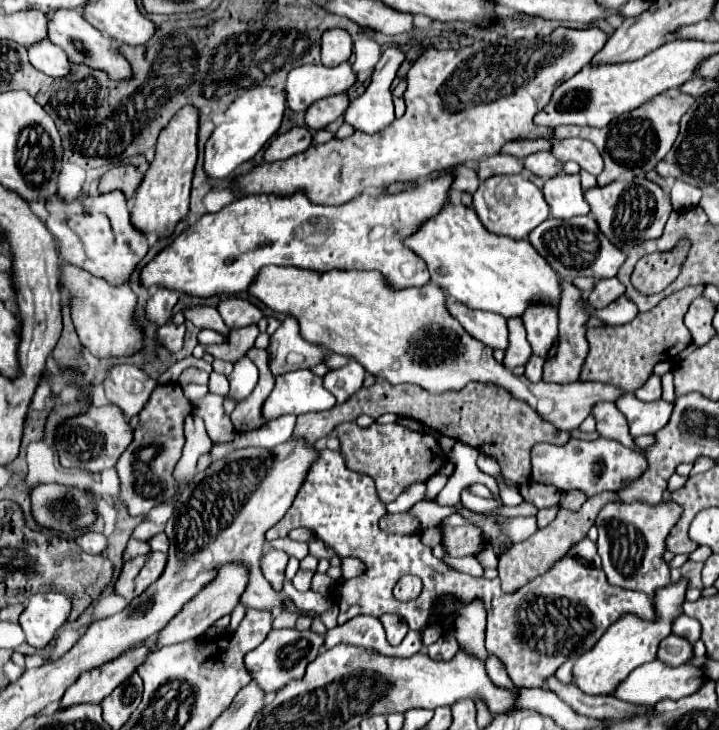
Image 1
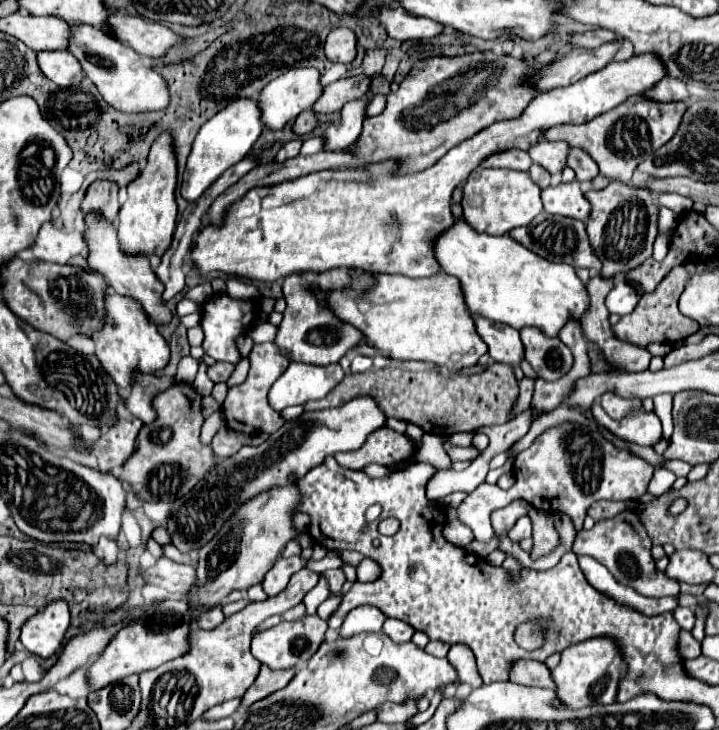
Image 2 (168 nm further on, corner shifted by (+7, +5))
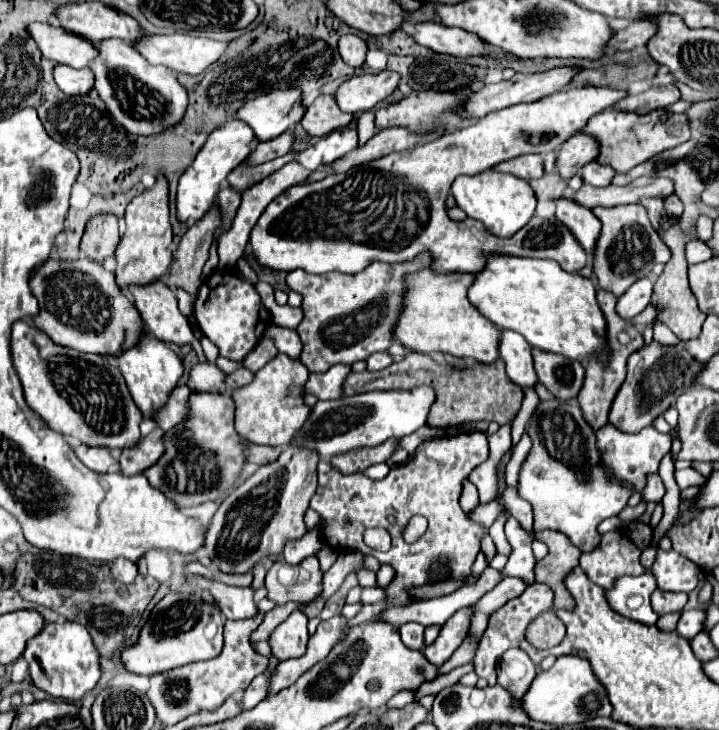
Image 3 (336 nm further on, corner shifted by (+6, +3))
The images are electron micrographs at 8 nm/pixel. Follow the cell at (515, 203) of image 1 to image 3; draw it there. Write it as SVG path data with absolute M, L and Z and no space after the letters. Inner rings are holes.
M486 170L476 176L458 176L452 184L452 194L458 208L462 208L470 218L484 222L486 230L500 238L514 236L524 224L528 224L536 210L536 196L526 180L510 174L498 174L494 170Z

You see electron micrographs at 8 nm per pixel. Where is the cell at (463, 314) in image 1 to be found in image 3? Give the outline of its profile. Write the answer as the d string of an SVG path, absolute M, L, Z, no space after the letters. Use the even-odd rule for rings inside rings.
M504 330L500 338L500 358L506 362L506 374L520 388L534 388L538 382L534 372L532 348L516 332Z

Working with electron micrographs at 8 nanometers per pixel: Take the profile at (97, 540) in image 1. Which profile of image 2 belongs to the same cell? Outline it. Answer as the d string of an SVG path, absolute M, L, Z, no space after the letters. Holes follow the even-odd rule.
M101 538L101 542L97 542L97 546L93 546L91 550L101 562L115 562L117 556L119 556L117 544L113 540L109 540L109 538Z

